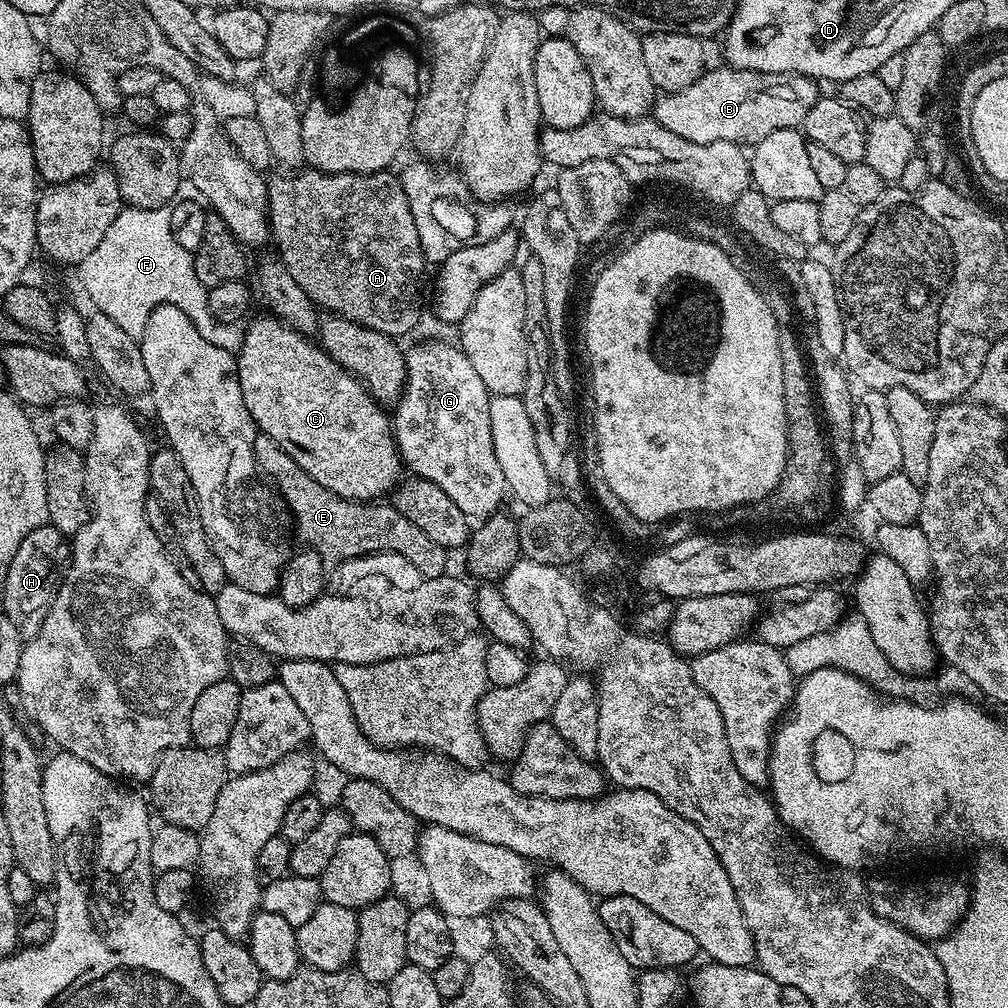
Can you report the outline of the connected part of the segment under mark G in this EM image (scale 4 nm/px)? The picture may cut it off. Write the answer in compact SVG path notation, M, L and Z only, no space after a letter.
M424 342L421 348L408 348L404 361L408 371L406 391L394 412L394 435L400 449L400 459L413 468L421 480L434 482L438 490L458 506L469 518L487 518L501 511L504 496L508 492L506 474L498 466L498 454L494 454L494 438L490 434L490 393L478 378L478 370L470 366L470 358L459 347L431 348Z

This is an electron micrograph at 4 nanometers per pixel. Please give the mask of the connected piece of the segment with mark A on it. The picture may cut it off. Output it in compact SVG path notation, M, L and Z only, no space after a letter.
M305 167L293 171L288 176L271 177L268 180L268 219L274 240L280 243L279 257L283 260L286 270L294 277L294 282L306 290L317 309L328 314L346 318L355 324L366 326L370 330L378 330L393 338L401 338L407 332L415 333L422 319L420 313L420 287L424 284L424 260L426 254L418 238L418 226L414 226L414 214L410 214L410 202L406 202L406 190L402 190L402 182L395 171L385 170L370 174L350 174L349 172L319 172L317 168Z

